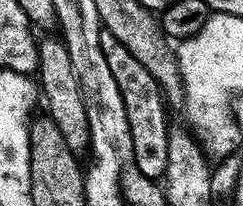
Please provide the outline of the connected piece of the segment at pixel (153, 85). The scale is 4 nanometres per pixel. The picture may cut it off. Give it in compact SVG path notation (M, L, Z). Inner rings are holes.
M101 32L98 52L104 56L104 65L108 68L108 73L112 76L112 81L116 84L116 89L120 92L119 104L126 115L126 123L130 123L130 139L134 147L134 163L138 163L138 171L142 175L153 179L163 178L167 171L167 135L170 126L170 119L164 114L166 102L163 93L160 92L160 84L114 39L114 35Z

